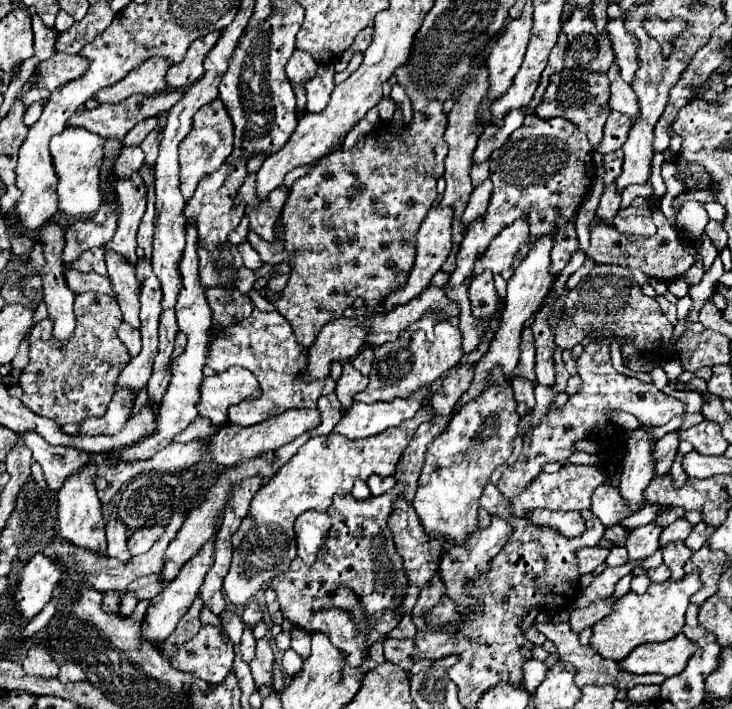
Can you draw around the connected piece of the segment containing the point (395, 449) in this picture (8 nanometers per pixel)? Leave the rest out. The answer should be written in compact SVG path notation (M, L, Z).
M423 407L415 417L403 421L395 429L387 429L387 433L379 433L375 437L365 439L347 439L337 433L329 433L323 437L311 437L297 455L279 469L279 473L255 493L249 515L241 521L239 531L231 537L233 543L233 563L223 581L223 589L227 597L245 605L255 599L257 591L263 589L269 581L273 581L279 573L287 571L291 561L297 557L295 549L295 519L309 511L327 511L335 493L343 495L351 491L355 479L367 481L373 473L377 475L393 475L395 465L401 459L405 447L409 445L417 427L425 421L433 419L433 409Z

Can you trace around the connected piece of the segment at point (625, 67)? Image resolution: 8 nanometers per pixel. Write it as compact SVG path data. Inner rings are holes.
M623 18L609 19L605 29L615 49L615 63L621 67L623 81L635 81L635 71L639 69L637 59L639 45L636 39L626 30Z

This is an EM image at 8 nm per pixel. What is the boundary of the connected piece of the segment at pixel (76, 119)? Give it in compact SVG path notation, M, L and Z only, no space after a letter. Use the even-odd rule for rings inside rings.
M165 91L155 97L127 97L127 101L115 105L99 105L95 109L81 109L71 115L69 125L85 127L101 137L123 139L133 125L147 117L155 117L169 111L179 101L181 91Z

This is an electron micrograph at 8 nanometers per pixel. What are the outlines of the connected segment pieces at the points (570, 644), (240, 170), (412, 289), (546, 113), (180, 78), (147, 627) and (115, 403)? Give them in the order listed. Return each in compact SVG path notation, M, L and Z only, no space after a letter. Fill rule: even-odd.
M533 623L535 629L539 633L543 633L555 647L559 653L559 659L565 663L571 663L575 667L575 685L577 687L585 687L585 685L613 685L617 689L633 689L635 685L661 685L665 681L663 675L647 675L647 677L635 677L633 673L623 673L623 669L619 669L619 663L611 661L611 659L603 659L591 645L581 645L579 643L579 635L571 631L569 623Z
M247 159L231 161L229 165L223 163L215 173L203 177L193 193L193 197L185 205L185 217L197 219L199 241L207 249L215 249L227 241L227 235L239 225L241 217L245 215L245 203L235 203L237 191L243 185L243 177L247 177Z
M431 207L427 211L425 221L423 221L423 225L419 227L419 233L417 233L417 259L415 259L413 271L409 273L407 285L399 293L391 293L391 297L387 297L387 301L383 301L385 313L391 311L391 309L395 309L397 305L405 305L407 301L415 299L423 289L429 287L431 277L441 269L441 265L449 257L449 251L451 251L451 223L453 223L453 209Z
M563 69L561 73L555 73L555 77L551 77L543 103L537 107L537 117L541 119L565 117L573 121L575 125L579 125L581 131L587 133L589 143L593 145L593 151L595 151L603 139L603 125L611 113L611 109L607 107L607 101L609 101L609 85L605 75L597 75L597 73L591 75L591 73Z
M209 33L207 37L201 37L199 41L193 41L191 49L187 49L185 59L181 63L171 65L171 69L167 71L167 83L175 89L187 89L195 81L199 81L205 73L203 59L215 47L219 35L221 33Z
M211 537L211 541L207 541L203 545L203 549L195 557L191 557L187 561L187 565L183 565L183 569L177 573L177 577L159 595L155 595L151 599L151 605L149 605L147 613L145 613L145 623L141 627L141 633L143 633L143 637L147 641L165 641L173 633L173 629L179 623L179 619L191 607L191 603L197 597L199 587L201 587L207 571L213 567L213 541L215 541L215 537Z
M117 389L113 395L109 409L103 417L91 417L81 423L81 433L79 435L111 435L117 433L125 421L131 417L135 403L135 395L131 389Z

